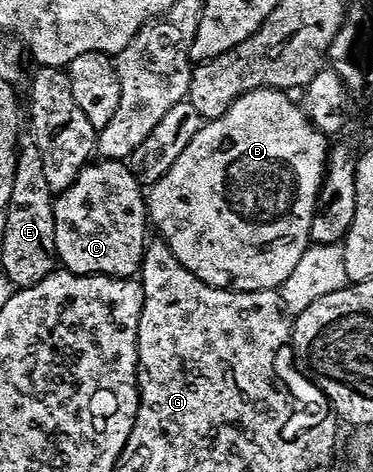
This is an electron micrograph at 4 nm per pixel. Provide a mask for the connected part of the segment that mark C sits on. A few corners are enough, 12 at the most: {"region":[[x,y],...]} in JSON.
{"region":[[126,162],[82,167],[53,199],[74,275],[138,276],[144,188]]}

